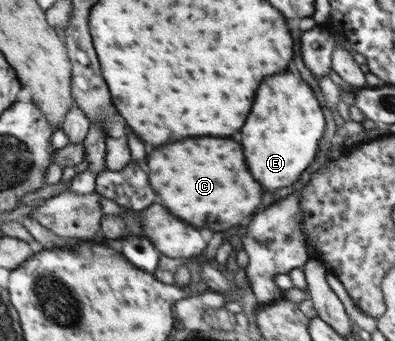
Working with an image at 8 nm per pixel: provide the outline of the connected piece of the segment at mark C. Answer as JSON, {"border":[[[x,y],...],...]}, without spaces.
{"border":[[[194,137],[160,145],[146,155],[148,183],[174,217],[212,231],[226,231],[252,215],[262,197],[262,189],[250,177],[242,149],[230,139]]]}

